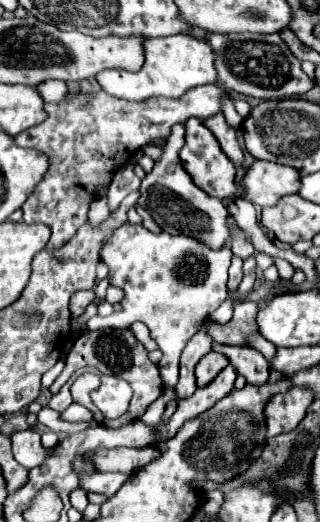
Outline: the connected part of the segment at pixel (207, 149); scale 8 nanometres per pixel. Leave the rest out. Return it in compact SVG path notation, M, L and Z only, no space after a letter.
M192 118L186 122L186 144L182 146L180 162L184 164L184 170L192 176L194 184L198 188L204 188L206 194L224 200L224 198L230 198L238 192L236 182L234 182L236 166L232 164L232 160L228 160L228 156L224 156L220 144L216 144L214 134L202 124L202 120Z

